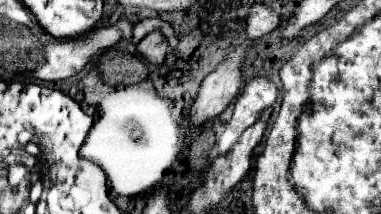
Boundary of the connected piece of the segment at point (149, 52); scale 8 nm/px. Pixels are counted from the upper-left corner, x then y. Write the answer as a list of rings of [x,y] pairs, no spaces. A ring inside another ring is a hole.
[[[150,32],[138,42],[136,50],[150,64],[162,64],[166,60],[166,54],[168,54],[168,44],[160,32]]]

